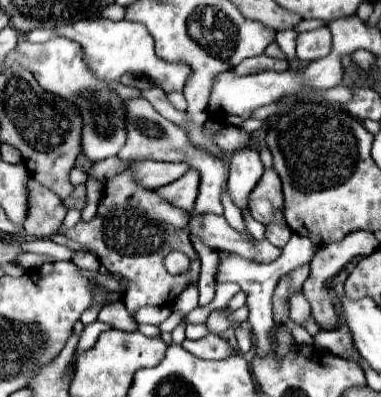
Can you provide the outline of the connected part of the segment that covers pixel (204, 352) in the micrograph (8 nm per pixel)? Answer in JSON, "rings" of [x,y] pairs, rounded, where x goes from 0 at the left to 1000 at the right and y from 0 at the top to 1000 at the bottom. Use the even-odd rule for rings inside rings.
{"rings":[[[551,841],[551,846],[525,851],[525,856],[493,856],[488,851],[478,861],[478,872],[509,897],[551,902],[551,907],[588,907],[588,902],[609,897],[609,887],[614,887],[614,877],[588,851],[577,851],[572,841]]]}

